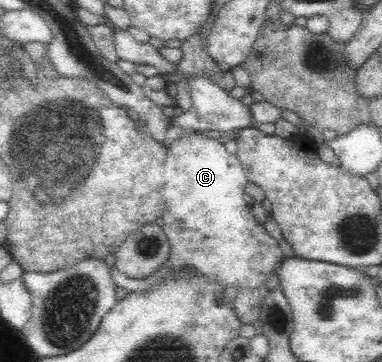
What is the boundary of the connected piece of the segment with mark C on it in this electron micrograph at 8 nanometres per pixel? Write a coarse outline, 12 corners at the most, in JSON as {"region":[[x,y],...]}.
{"region":[[195,130],[168,145],[169,257],[225,287],[265,284],[285,259],[245,201],[242,163]]}

